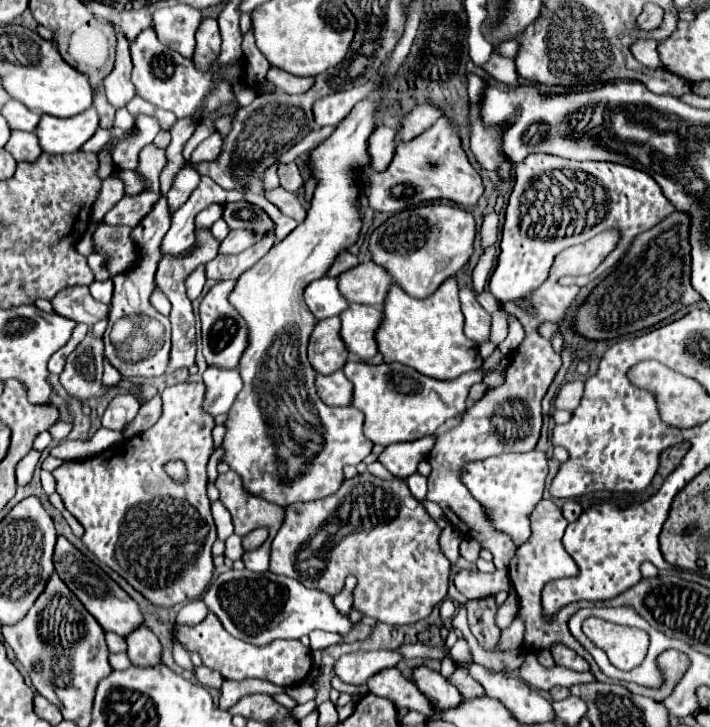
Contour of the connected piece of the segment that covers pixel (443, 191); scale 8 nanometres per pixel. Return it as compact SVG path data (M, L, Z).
M442 117L434 123L434 127L424 131L420 139L414 139L414 143L402 143L402 147L396 147L394 159L386 171L370 173L368 205L374 211L392 213L424 201L446 199L468 209L478 203L482 193L482 179L462 149L458 129L450 123L450 119Z

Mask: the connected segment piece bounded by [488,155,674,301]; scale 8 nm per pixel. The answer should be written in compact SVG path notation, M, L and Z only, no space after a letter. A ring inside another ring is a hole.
M530 155L516 165L514 175L516 183L506 207L500 255L488 283L498 301L528 297L546 281L552 261L560 251L574 243L584 243L604 229L616 229L620 241L604 263L590 275L568 277L568 285L588 285L626 253L638 233L654 227L674 211L674 205L650 175L626 165Z

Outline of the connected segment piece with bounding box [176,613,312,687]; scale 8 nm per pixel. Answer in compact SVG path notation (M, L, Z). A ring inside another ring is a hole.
M210 613L202 623L194 627L182 627L176 631L178 641L188 653L198 653L206 667L222 673L224 679L266 679L278 686L292 686L302 683L312 669L312 651L296 639L276 639L264 647L254 647L252 643L242 643L234 639L218 621L214 613Z

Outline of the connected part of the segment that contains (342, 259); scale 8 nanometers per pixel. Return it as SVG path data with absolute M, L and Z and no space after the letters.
M342 251L342 255L338 255L338 259L332 263L332 267L330 267L330 271L328 271L326 275L328 275L328 277L338 277L340 273L352 269L354 265L358 265L356 255L352 255L350 251Z

